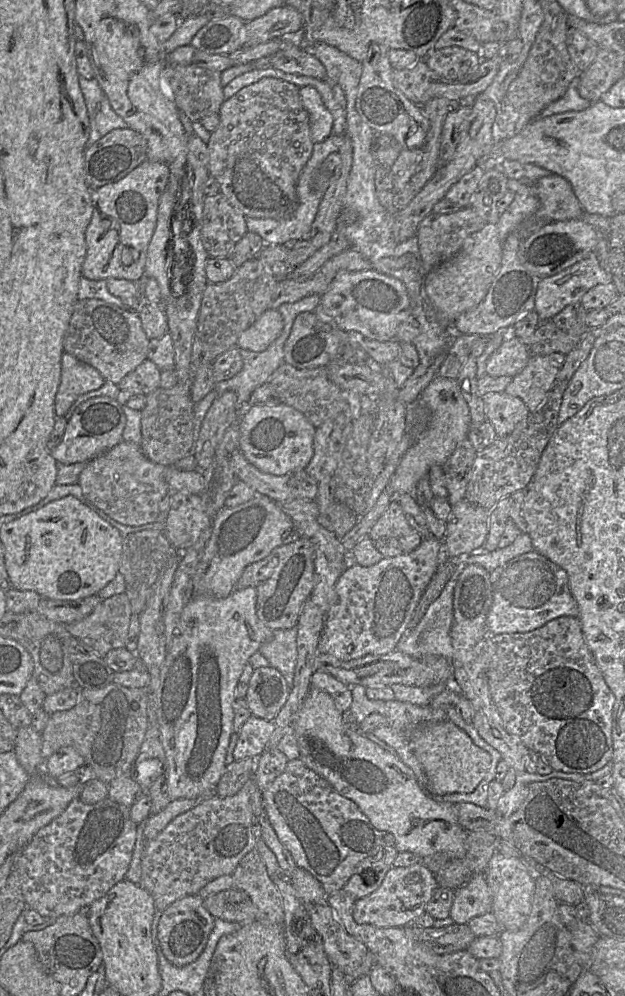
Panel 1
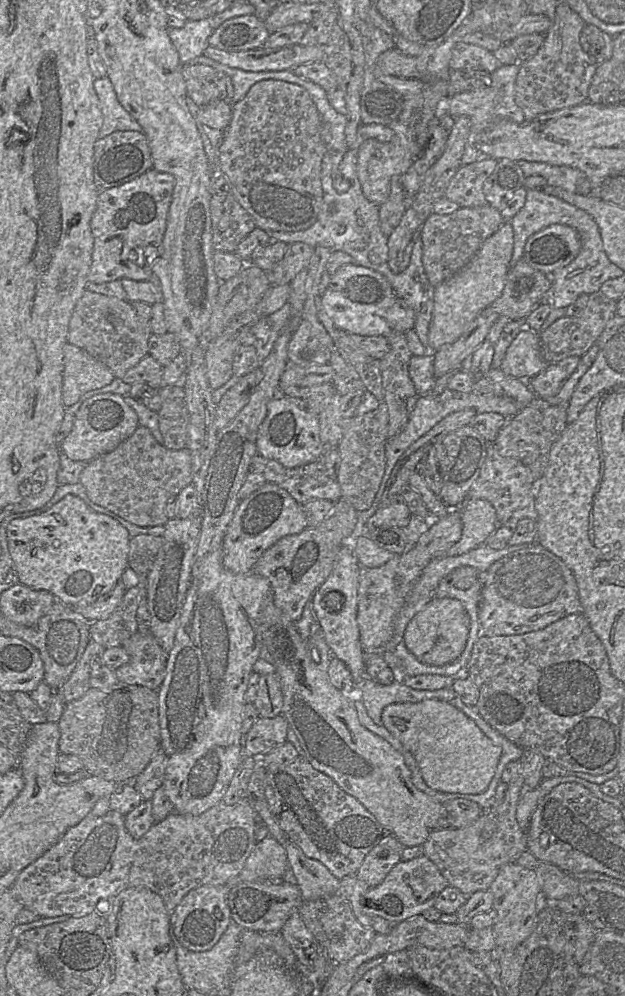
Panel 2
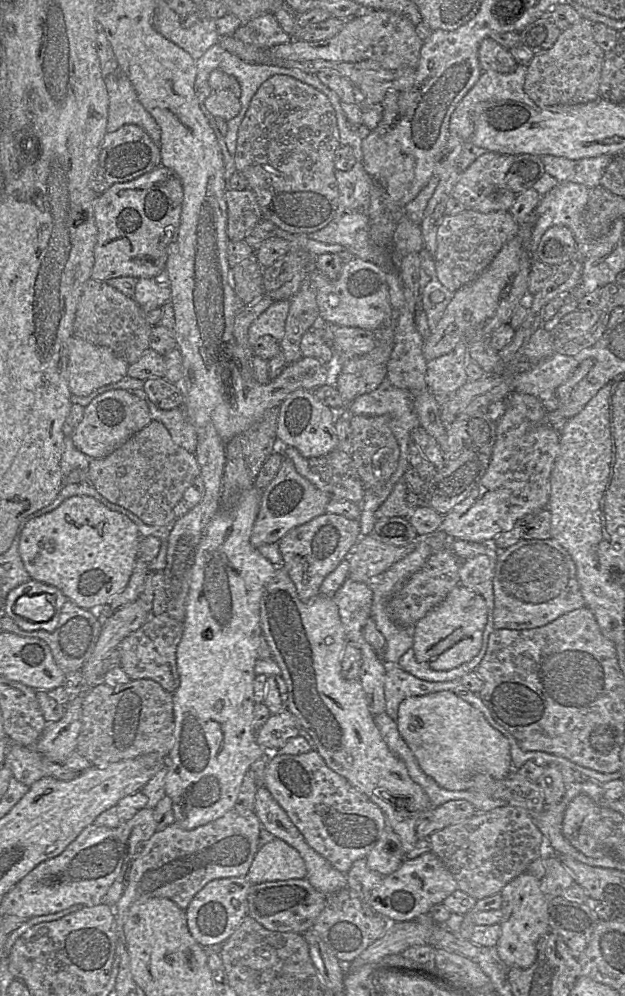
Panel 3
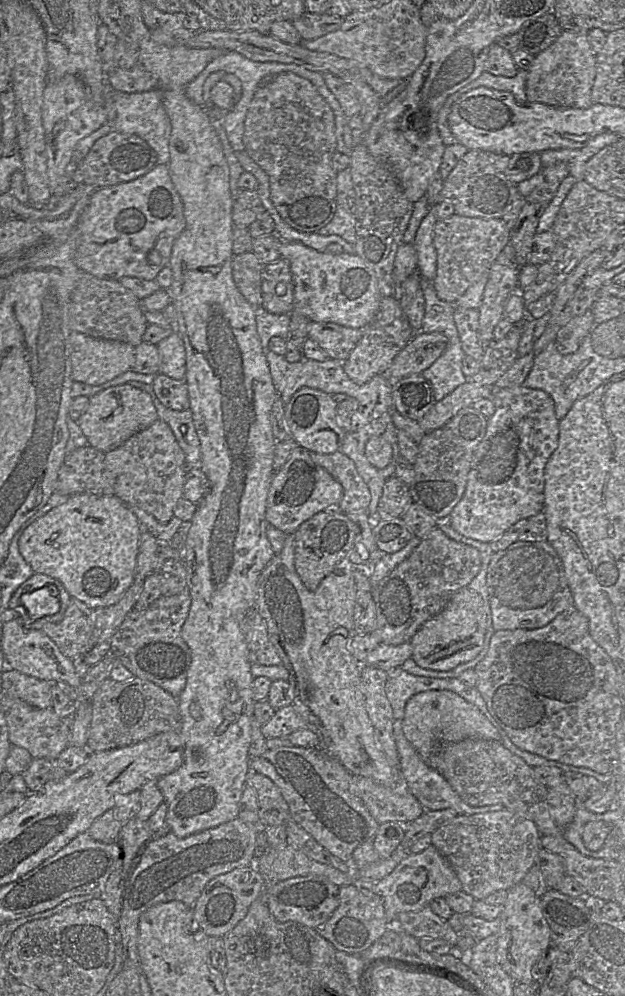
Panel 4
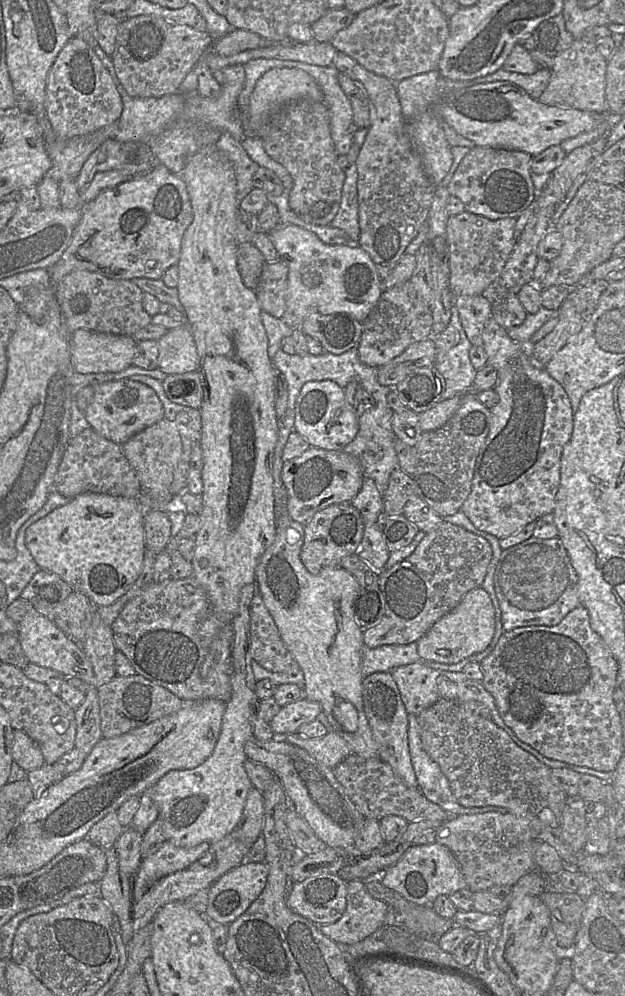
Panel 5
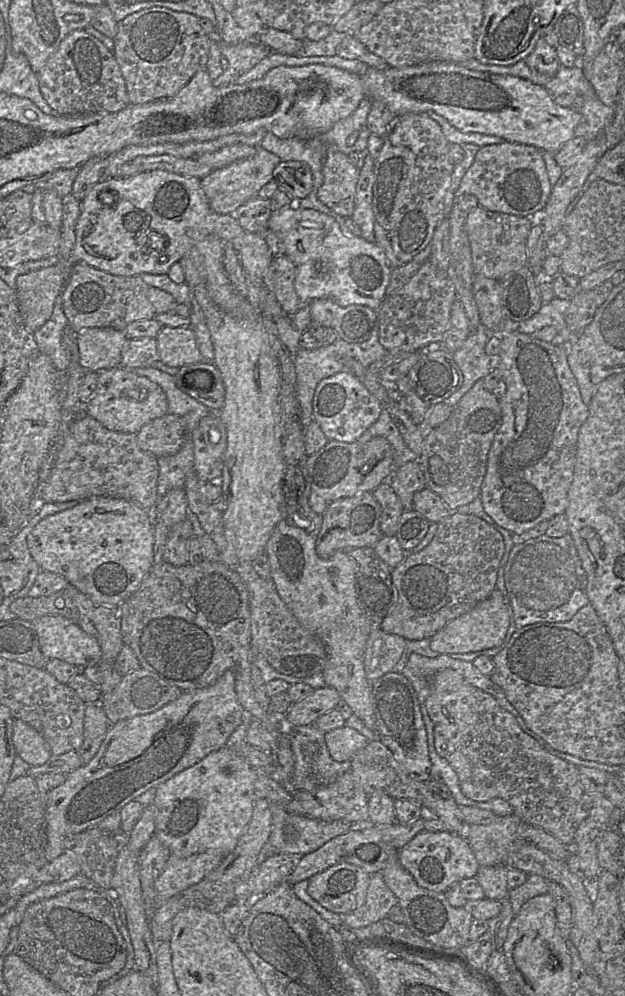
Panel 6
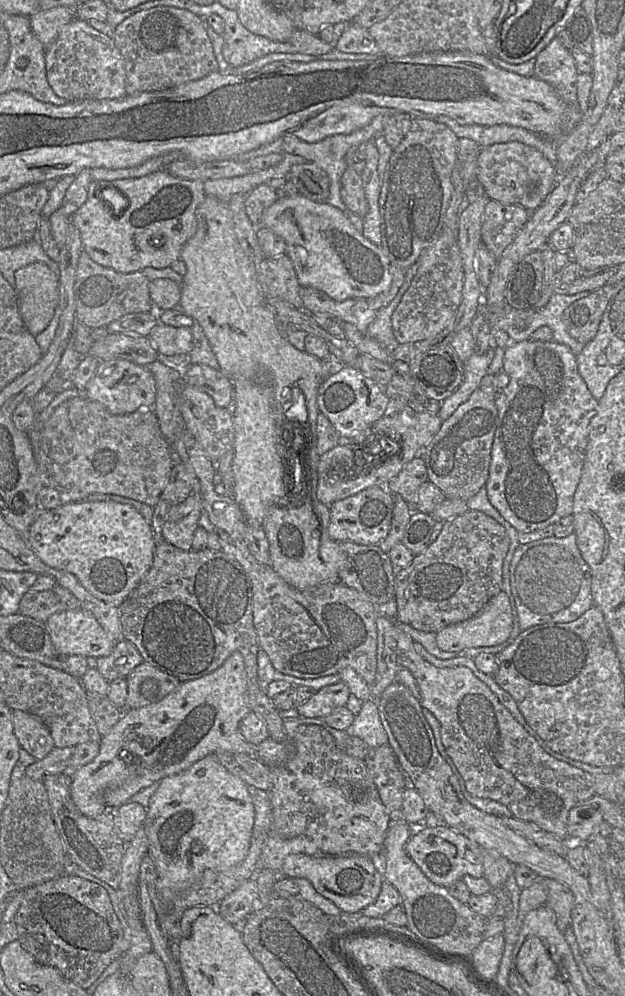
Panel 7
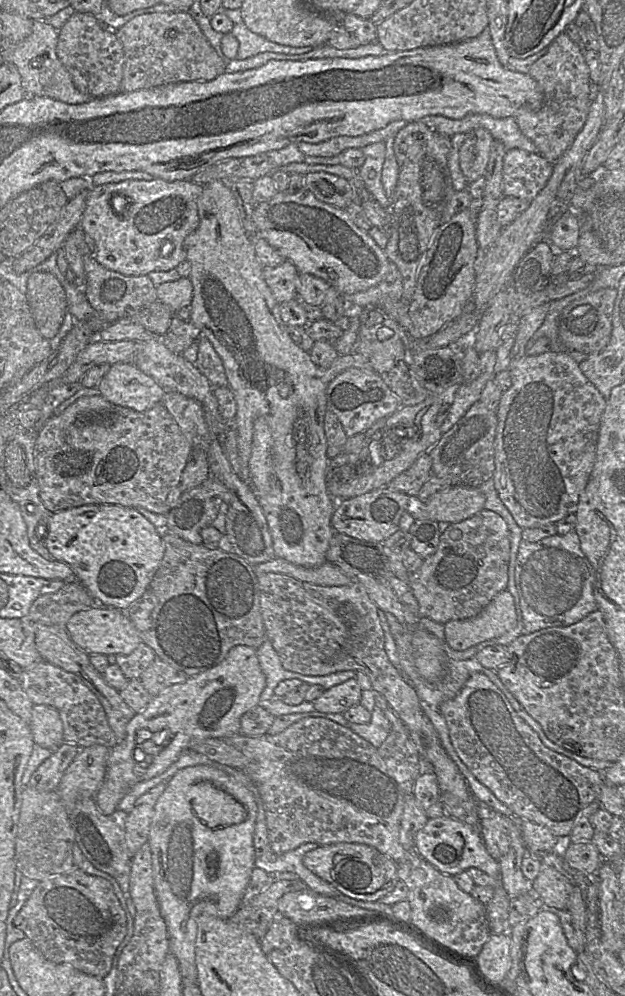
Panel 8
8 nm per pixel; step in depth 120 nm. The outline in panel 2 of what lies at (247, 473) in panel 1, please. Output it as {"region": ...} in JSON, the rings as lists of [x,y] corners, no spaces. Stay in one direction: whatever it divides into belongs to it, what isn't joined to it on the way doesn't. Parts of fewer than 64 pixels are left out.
{"region":[[[256,455],[251,460],[250,472],[262,474],[268,483],[287,490],[302,505],[318,499],[334,503],[341,499],[338,480],[329,475],[321,459],[303,466],[286,468],[275,460]]]}

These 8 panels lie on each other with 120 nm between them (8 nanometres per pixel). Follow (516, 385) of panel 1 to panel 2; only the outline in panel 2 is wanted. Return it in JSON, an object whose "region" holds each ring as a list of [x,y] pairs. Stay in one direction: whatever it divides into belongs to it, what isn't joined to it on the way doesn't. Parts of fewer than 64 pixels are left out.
{"region":[[[570,356],[559,362],[547,364],[540,373],[528,380],[535,396],[548,398],[555,395],[574,372],[579,360],[579,356]]]}

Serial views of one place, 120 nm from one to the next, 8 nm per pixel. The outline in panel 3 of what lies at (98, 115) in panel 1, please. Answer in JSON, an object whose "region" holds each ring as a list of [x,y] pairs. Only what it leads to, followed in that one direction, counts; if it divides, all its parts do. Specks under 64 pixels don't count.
{"region":[[[118,71],[106,76],[104,81],[109,101],[107,133],[125,125],[136,125],[143,129],[156,145],[160,145],[160,127],[139,102],[129,79]]]}

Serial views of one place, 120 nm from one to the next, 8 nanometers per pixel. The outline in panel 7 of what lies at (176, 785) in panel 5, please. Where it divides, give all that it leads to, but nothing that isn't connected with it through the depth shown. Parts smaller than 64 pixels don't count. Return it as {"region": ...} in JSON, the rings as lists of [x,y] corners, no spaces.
{"region":[[[209,754],[199,761],[195,762],[191,767],[182,771],[179,774],[168,776],[160,780],[159,787],[153,796],[150,798],[149,806],[147,808],[147,816],[143,824],[144,831],[148,837],[149,849],[148,854],[152,857],[158,880],[157,880],[157,893],[158,897],[164,905],[164,931],[168,933],[168,939],[170,941],[177,941],[179,943],[181,939],[181,918],[183,912],[187,909],[185,907],[175,906],[173,899],[178,894],[189,889],[196,881],[200,879],[203,872],[206,869],[212,869],[214,871],[225,871],[245,859],[247,856],[251,837],[253,833],[255,821],[255,810],[252,802],[252,798],[248,791],[248,785],[238,776],[230,773],[218,760],[215,754]]]}

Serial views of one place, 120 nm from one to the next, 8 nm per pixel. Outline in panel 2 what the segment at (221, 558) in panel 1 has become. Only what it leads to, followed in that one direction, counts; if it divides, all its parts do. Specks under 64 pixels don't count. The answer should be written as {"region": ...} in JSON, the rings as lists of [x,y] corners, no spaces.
{"region":[[[267,482],[239,502],[223,540],[223,565],[236,574],[249,573],[262,554],[278,540],[299,534],[307,527],[303,505],[287,490]]]}

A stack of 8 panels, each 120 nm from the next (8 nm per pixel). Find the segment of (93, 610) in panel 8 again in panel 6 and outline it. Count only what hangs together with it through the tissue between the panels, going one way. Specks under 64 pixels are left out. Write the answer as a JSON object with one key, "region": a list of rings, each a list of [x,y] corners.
{"region":[[[42,616],[29,622],[33,623],[40,650],[48,660],[62,660],[79,668],[95,666],[100,662],[102,651],[97,639],[84,632],[78,623],[62,616]]]}

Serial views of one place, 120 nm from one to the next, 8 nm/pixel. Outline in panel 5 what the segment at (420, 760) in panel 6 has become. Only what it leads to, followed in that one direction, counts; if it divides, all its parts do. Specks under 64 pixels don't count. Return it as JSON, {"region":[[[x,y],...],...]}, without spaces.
{"region":[[[376,672],[363,679],[363,703],[378,745],[378,756],[412,788],[418,789],[408,744],[408,713],[391,672]]]}

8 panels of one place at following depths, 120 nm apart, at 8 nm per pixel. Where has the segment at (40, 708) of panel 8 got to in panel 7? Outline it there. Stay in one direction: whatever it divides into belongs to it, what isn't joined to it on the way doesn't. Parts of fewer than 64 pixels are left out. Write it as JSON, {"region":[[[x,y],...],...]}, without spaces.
{"region":[[[13,710],[13,728],[21,749],[37,761],[43,760],[55,748],[48,727],[35,715]]]}

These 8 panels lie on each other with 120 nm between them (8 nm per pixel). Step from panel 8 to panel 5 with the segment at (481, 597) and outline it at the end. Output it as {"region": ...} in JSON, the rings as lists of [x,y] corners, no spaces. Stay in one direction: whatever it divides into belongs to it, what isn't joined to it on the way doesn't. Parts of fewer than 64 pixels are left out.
{"region":[[[442,522],[426,534],[410,556],[379,574],[385,611],[378,625],[363,631],[364,646],[372,649],[418,641],[435,622],[452,611],[466,593],[481,587],[491,559],[492,547],[485,538]]]}

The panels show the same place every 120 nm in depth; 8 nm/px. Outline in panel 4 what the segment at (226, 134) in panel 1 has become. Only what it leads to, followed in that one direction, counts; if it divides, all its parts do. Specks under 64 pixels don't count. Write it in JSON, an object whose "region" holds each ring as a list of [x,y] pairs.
{"region":[[[281,72],[257,88],[244,123],[244,150],[268,175],[270,199],[289,226],[301,232],[316,232],[333,217],[337,205],[337,171],[332,157],[337,148],[335,117],[316,87],[293,72]]]}

